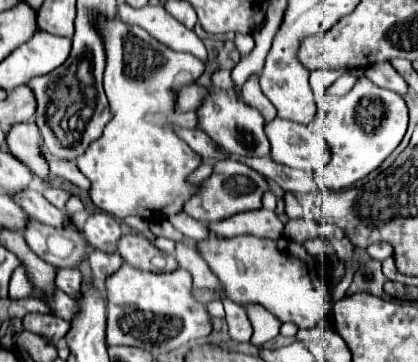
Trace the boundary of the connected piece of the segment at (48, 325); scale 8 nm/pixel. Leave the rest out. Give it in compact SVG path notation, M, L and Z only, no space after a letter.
M29 313L23 317L23 329L49 337L53 343L57 343L65 333L65 321L59 317L53 317L53 315Z

